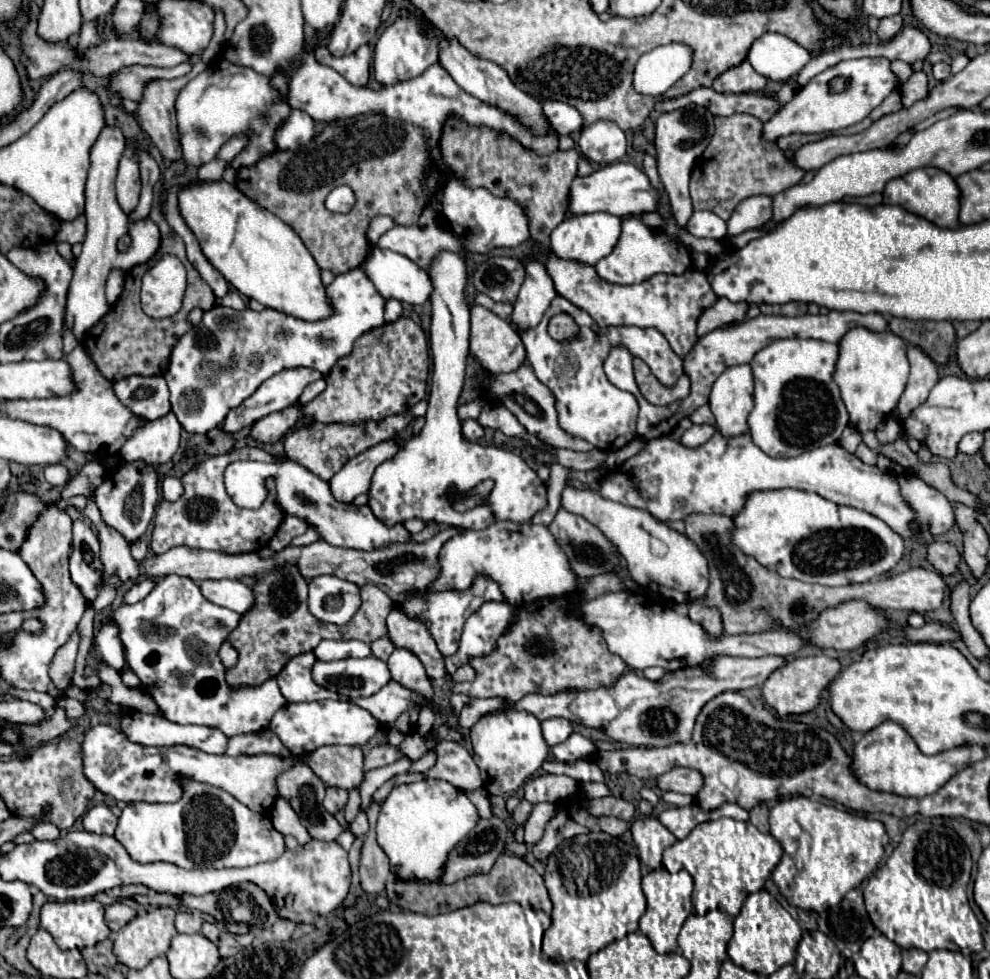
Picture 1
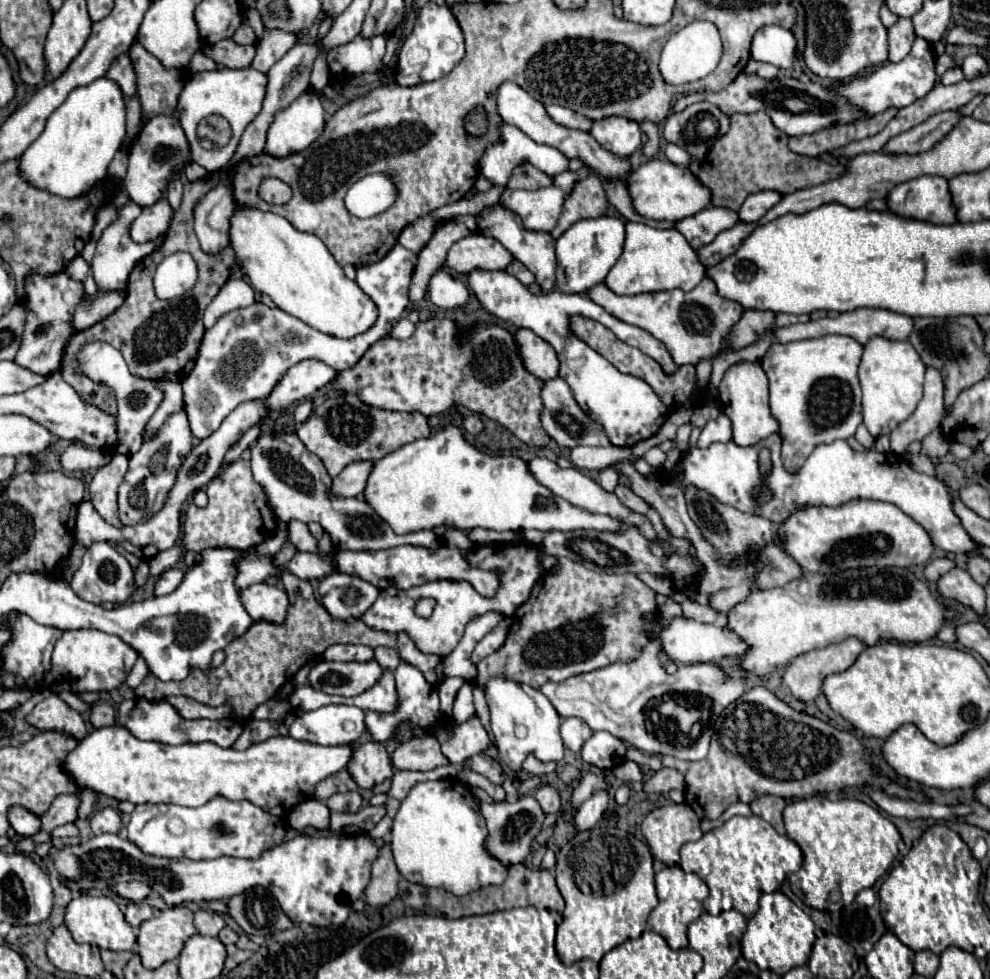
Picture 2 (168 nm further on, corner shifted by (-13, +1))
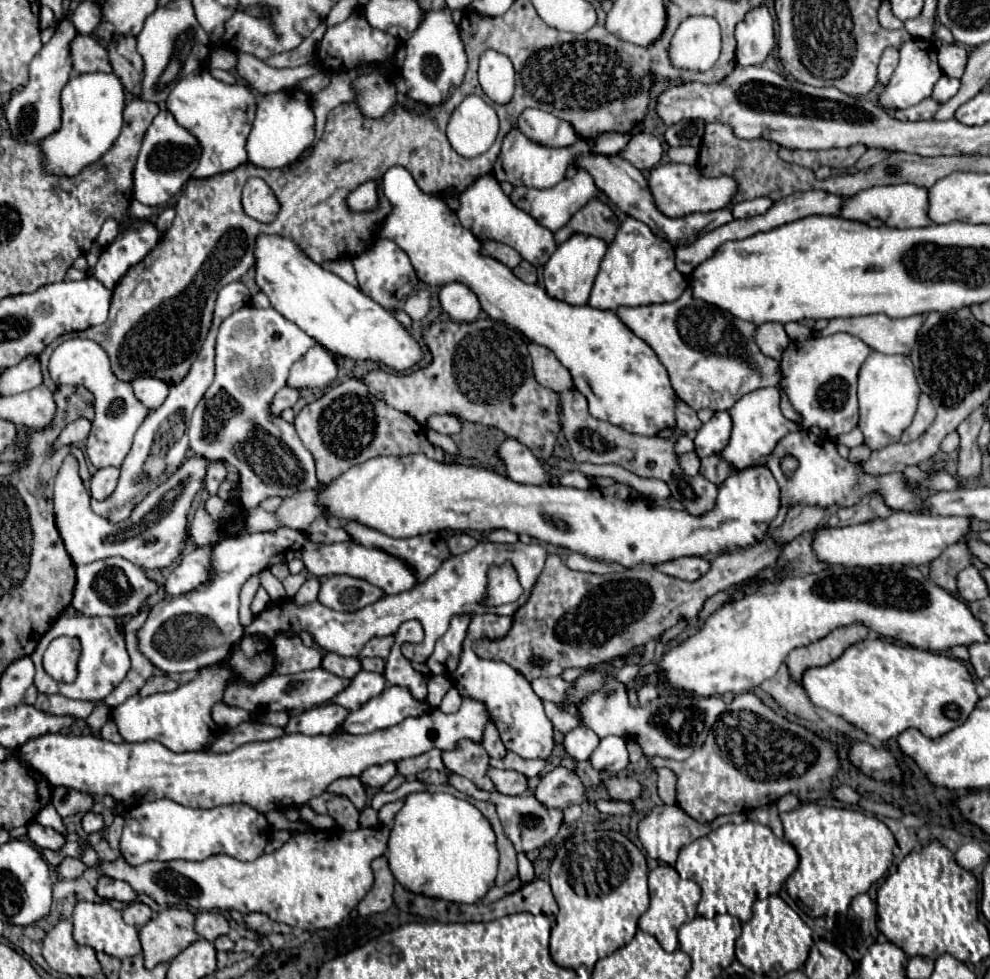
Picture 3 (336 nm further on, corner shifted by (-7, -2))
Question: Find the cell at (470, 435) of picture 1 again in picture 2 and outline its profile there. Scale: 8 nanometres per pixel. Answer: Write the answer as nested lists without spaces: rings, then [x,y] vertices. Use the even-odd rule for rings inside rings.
[[[469,414],[469,416],[465,416],[465,420],[463,420],[463,424],[461,424],[461,426],[463,426],[469,434],[475,434],[475,436],[477,436],[477,434],[481,434],[481,432],[483,432],[483,428],[485,428],[485,426],[483,426],[483,422],[481,422],[481,418],[479,418],[479,416],[471,416],[471,414]]]

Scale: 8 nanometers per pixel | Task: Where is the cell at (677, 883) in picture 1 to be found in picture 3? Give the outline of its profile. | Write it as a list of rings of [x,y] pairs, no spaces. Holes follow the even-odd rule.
[[[659,865],[649,873],[649,891],[651,891],[651,905],[639,917],[639,927],[653,935],[665,951],[675,951],[679,947],[677,929],[697,917],[697,903],[701,899],[701,889],[695,881],[685,881],[671,865]]]

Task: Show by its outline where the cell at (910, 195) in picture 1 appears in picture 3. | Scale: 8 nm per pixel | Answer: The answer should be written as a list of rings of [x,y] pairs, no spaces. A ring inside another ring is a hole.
[[[885,185],[885,187],[871,187],[861,193],[855,193],[853,197],[843,199],[845,205],[841,205],[839,217],[845,217],[849,221],[869,221],[869,219],[881,219],[889,227],[905,229],[905,227],[925,227],[931,223],[927,217],[927,189],[921,189],[917,185]]]

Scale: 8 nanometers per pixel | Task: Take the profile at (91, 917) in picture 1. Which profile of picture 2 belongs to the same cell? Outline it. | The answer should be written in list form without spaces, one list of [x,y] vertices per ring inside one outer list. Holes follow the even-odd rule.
[[[79,896],[67,904],[65,924],[75,942],[87,942],[107,950],[135,950],[135,930],[125,922],[119,906],[107,896]]]

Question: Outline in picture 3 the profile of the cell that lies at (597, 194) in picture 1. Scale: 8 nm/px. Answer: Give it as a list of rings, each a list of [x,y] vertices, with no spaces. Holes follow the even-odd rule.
[[[665,163],[657,165],[651,171],[649,177],[649,189],[655,197],[657,207],[667,215],[667,217],[683,217],[689,213],[707,213],[707,211],[717,211],[725,209],[731,205],[733,193],[737,193],[737,181],[733,177],[703,177],[695,167],[691,165],[681,165],[681,163]]]

